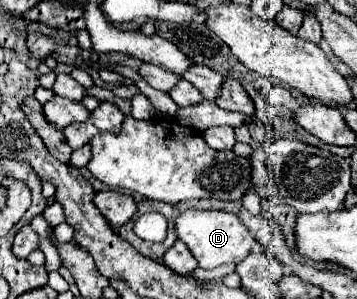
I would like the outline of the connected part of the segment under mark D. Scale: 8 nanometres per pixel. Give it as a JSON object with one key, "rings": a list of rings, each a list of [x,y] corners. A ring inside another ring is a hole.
{"rings":[[[186,209],[174,221],[178,241],[182,241],[190,253],[196,257],[202,269],[216,269],[228,263],[240,263],[252,249],[254,237],[242,225],[234,213],[224,211],[206,211],[206,209]]]}

